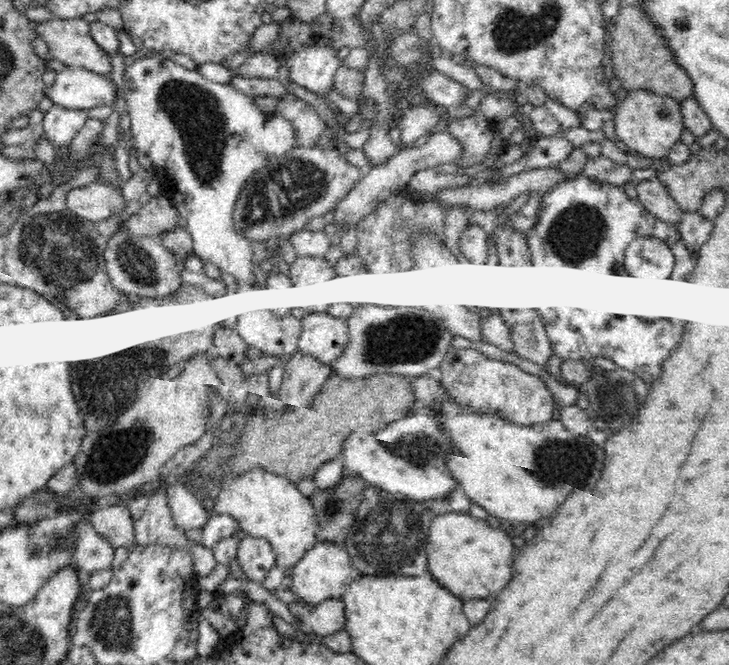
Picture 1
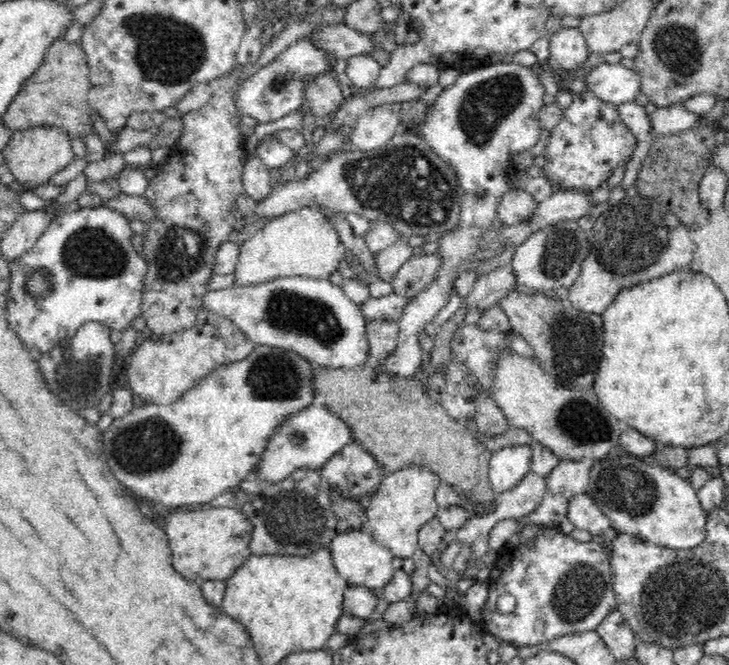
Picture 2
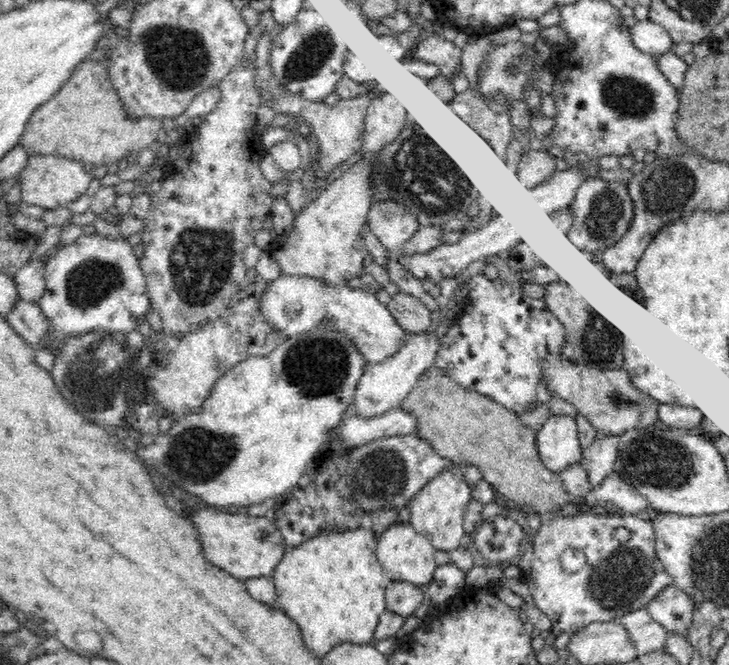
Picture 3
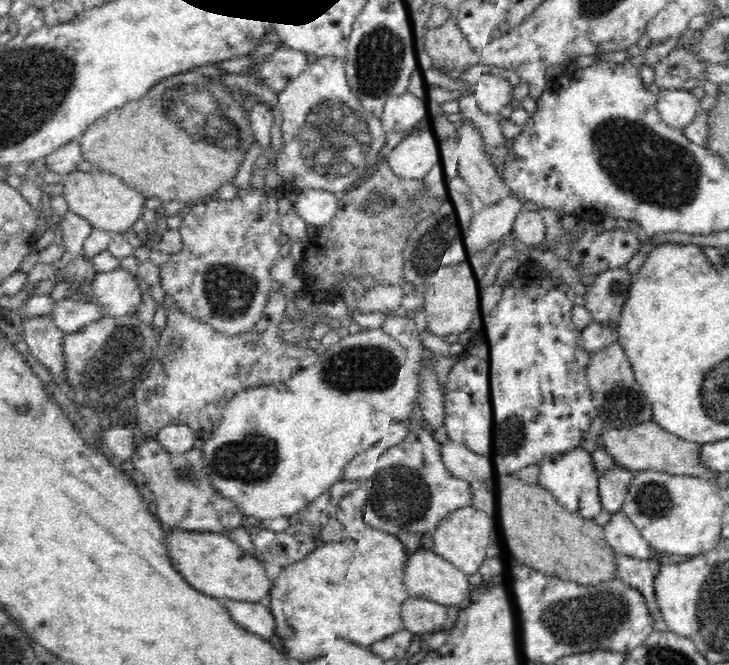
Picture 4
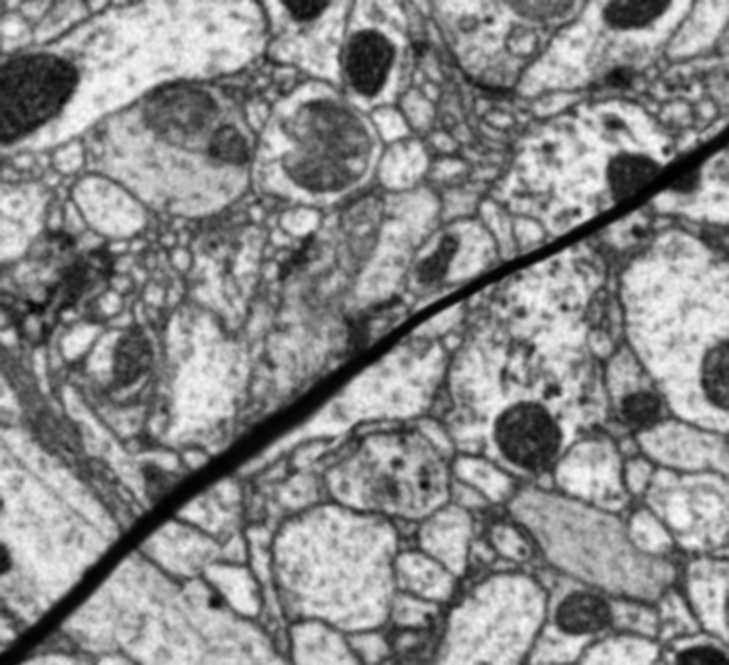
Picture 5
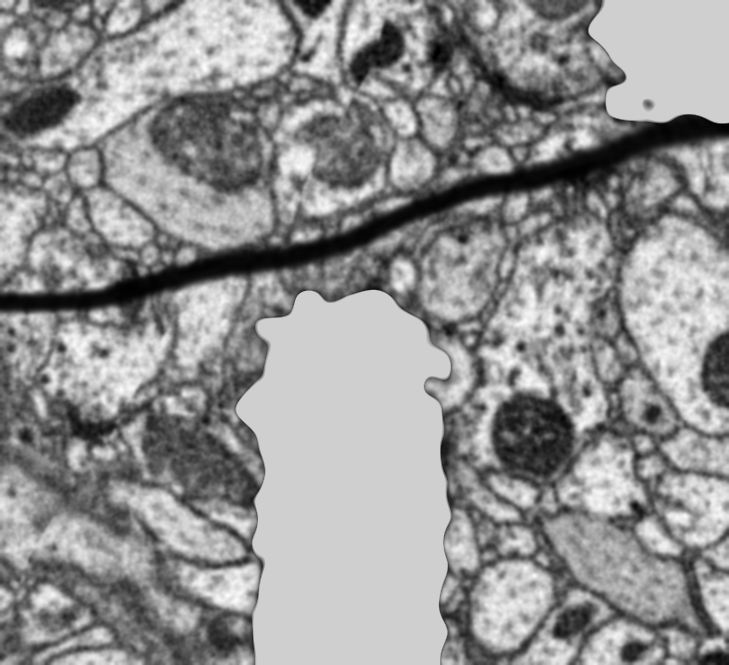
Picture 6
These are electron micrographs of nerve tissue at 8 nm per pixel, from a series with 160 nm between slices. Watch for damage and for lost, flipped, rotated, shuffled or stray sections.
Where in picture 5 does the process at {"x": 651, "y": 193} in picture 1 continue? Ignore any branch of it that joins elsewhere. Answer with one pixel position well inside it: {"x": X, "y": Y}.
{"x": 78, "y": 338}

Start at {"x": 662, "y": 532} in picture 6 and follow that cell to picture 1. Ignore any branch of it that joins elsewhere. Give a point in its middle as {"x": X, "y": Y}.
{"x": 92, "y": 554}

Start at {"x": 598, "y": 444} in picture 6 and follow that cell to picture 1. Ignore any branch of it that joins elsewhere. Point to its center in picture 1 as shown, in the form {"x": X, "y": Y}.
{"x": 187, "y": 515}

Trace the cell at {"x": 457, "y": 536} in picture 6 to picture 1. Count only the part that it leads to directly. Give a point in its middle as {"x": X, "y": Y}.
{"x": 267, "y": 507}

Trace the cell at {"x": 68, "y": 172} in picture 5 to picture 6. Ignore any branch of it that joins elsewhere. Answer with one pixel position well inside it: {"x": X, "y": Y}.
{"x": 85, "y": 167}

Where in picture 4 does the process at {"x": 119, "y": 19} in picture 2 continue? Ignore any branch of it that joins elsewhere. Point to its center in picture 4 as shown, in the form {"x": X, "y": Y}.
{"x": 279, "y": 70}

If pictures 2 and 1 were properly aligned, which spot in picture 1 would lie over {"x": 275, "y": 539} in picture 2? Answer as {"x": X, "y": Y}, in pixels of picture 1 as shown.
{"x": 409, "y": 553}

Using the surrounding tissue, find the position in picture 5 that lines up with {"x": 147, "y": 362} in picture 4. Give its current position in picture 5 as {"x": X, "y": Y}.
{"x": 148, "y": 379}

